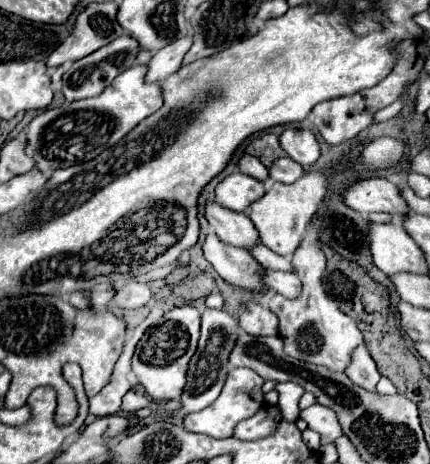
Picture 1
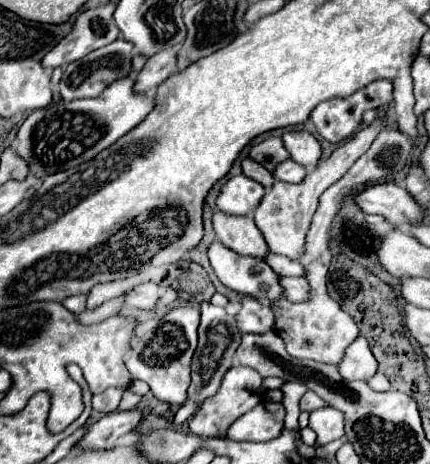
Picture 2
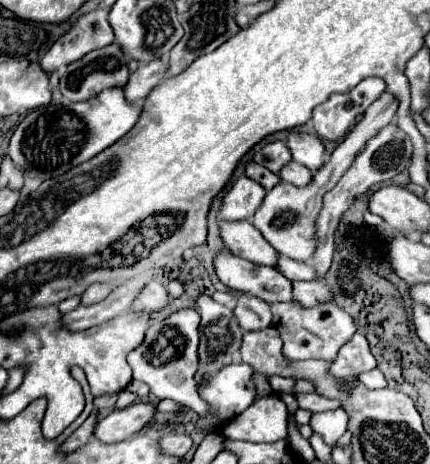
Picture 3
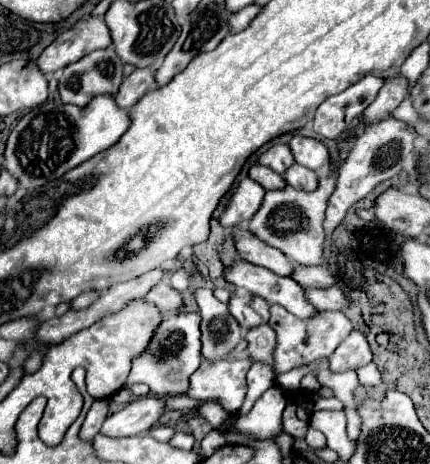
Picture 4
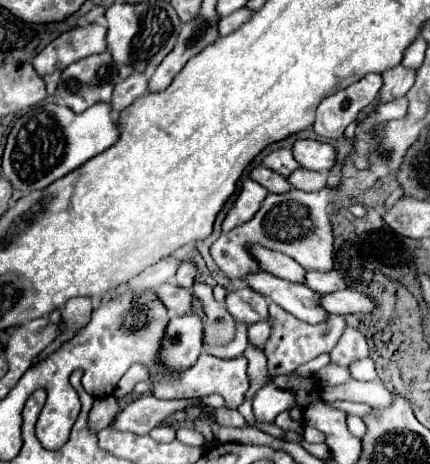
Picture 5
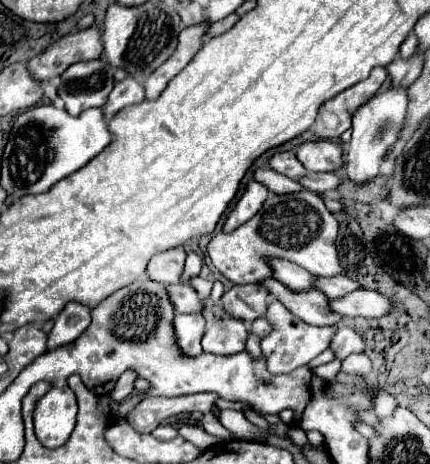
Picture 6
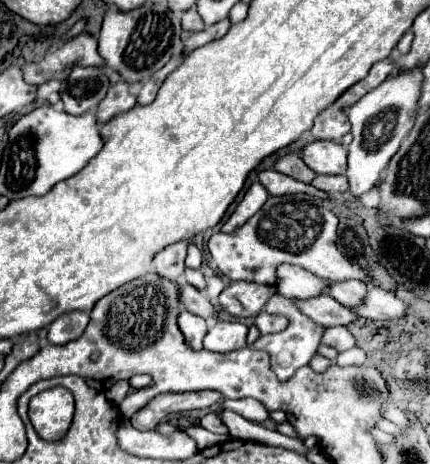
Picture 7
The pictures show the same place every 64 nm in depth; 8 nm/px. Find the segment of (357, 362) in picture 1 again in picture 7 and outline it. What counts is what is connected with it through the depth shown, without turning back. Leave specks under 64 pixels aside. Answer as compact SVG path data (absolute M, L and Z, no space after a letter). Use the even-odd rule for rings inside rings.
M334 326L334 328L326 328L324 344L336 348L338 352L344 352L344 350L350 350L356 346L356 338L352 338L352 334L346 326Z

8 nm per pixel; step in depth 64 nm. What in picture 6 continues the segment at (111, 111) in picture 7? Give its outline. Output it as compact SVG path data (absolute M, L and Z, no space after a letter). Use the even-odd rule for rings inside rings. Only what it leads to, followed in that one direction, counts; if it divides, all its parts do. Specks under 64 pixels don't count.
M128 76L124 78L122 82L116 82L114 90L110 92L110 98L108 98L108 104L104 104L104 114L106 114L106 120L110 120L114 114L118 114L122 108L130 106L130 104L136 104L144 100L144 86L140 82L140 78L136 76Z

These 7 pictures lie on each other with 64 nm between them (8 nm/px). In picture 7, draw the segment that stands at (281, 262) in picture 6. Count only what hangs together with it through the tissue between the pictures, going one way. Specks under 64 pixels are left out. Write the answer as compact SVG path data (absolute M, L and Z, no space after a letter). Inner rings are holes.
M282 264L278 270L278 292L286 298L312 298L318 296L320 292L326 292L328 280L322 280L314 276L312 272L294 266L294 264Z

